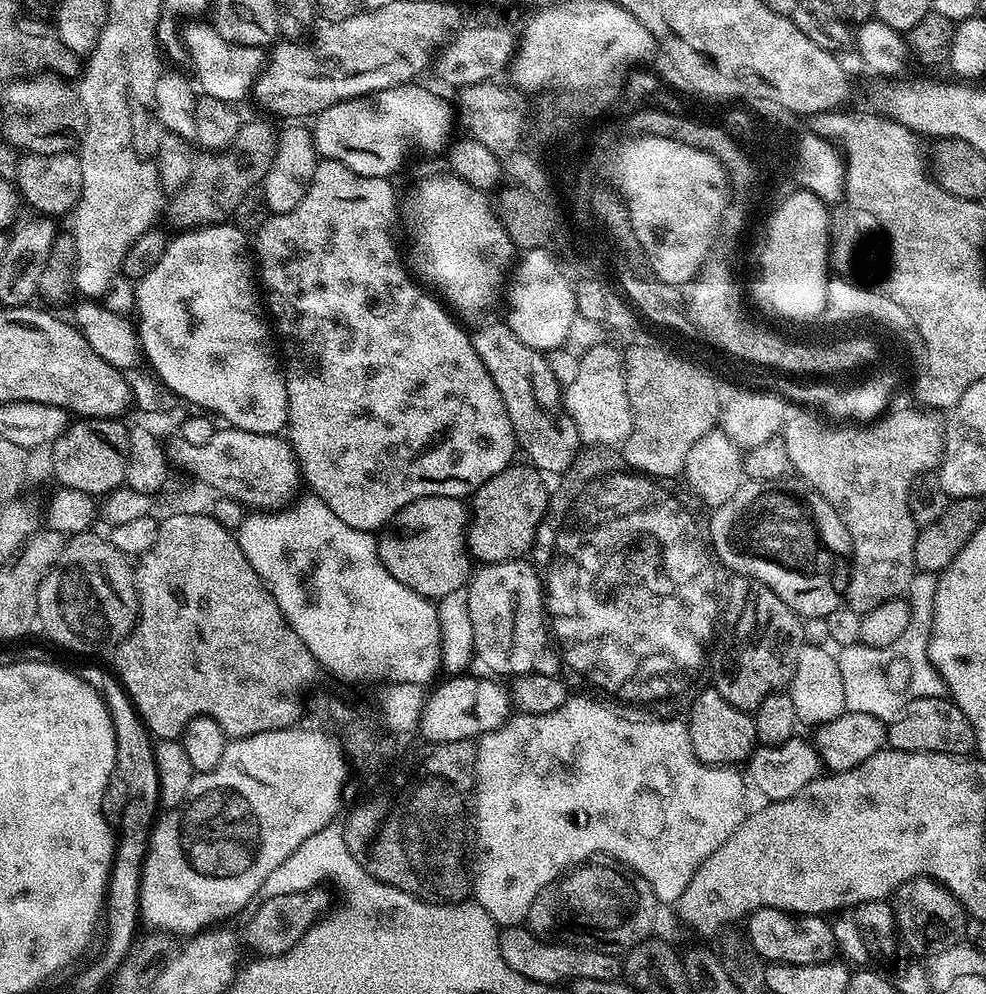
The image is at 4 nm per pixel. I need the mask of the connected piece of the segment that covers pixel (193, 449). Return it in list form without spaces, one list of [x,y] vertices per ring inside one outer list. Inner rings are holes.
[[[224,426],[203,446],[193,446],[186,442],[186,438],[177,435],[167,441],[166,451],[175,467],[177,464],[186,468],[189,475],[214,486],[223,497],[234,499],[245,509],[260,514],[287,509],[301,495],[300,463],[292,453],[291,444],[280,434],[254,434],[250,430]]]

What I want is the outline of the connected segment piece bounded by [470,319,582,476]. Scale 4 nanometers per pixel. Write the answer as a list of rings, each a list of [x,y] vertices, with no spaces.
[[[492,320],[471,331],[475,353],[482,358],[487,372],[494,379],[503,405],[516,433],[517,447],[526,454],[525,459],[542,474],[563,475],[574,462],[582,445],[577,426],[562,410],[556,413],[553,404],[562,400],[562,386],[557,382],[549,359],[536,348],[526,346],[510,330],[507,321]]]

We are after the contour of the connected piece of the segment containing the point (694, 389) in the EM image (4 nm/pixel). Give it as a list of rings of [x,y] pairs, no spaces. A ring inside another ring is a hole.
[[[651,346],[629,347],[626,352],[628,397],[632,407],[632,433],[622,445],[625,465],[649,478],[680,476],[695,444],[722,416],[722,400],[716,384],[683,355],[679,360],[655,352]],[[690,400],[698,400],[698,406]]]

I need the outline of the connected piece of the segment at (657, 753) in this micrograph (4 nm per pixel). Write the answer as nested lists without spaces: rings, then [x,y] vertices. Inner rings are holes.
[[[569,695],[568,700],[562,706],[558,706],[558,710],[554,710],[550,714],[523,714],[513,715],[501,728],[495,728],[493,732],[479,737],[476,744],[476,790],[474,793],[474,821],[476,824],[476,895],[475,903],[482,906],[482,910],[486,910],[486,914],[490,914],[490,918],[494,918],[497,926],[505,928],[515,928],[523,925],[528,919],[528,912],[532,908],[534,898],[538,898],[538,894],[550,882],[554,882],[563,872],[569,868],[583,864],[596,857],[611,858],[615,863],[623,864],[625,868],[637,872],[642,878],[646,878],[646,882],[650,882],[650,886],[654,890],[657,901],[661,905],[675,905],[678,898],[682,898],[682,890],[686,890],[686,886],[690,886],[690,878],[694,878],[694,874],[698,870],[698,866],[702,866],[702,862],[706,862],[706,858],[710,858],[710,854],[714,854],[714,850],[718,850],[718,846],[722,846],[722,842],[726,842],[726,838],[730,838],[730,834],[734,834],[734,830],[743,822],[746,815],[746,807],[744,808],[744,786],[746,788],[746,780],[743,775],[740,776],[735,767],[721,766],[719,764],[704,764],[694,754],[694,746],[690,742],[690,734],[688,733],[687,723],[683,719],[680,720],[623,720],[616,712],[611,712],[604,704],[599,704],[596,700],[591,700],[588,696]]]

